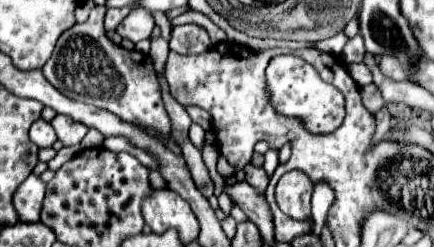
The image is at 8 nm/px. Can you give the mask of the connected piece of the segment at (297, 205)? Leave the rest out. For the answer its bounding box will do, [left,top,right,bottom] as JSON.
[277,170,313,220]

